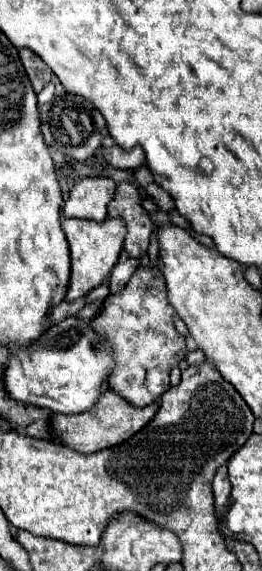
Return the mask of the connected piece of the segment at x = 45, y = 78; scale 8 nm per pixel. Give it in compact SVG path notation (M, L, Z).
M27 48L19 50L19 58L21 58L23 66L25 66L25 72L27 72L35 92L41 92L41 88L47 86L51 82L51 78L53 78L51 68L33 50L27 50Z

